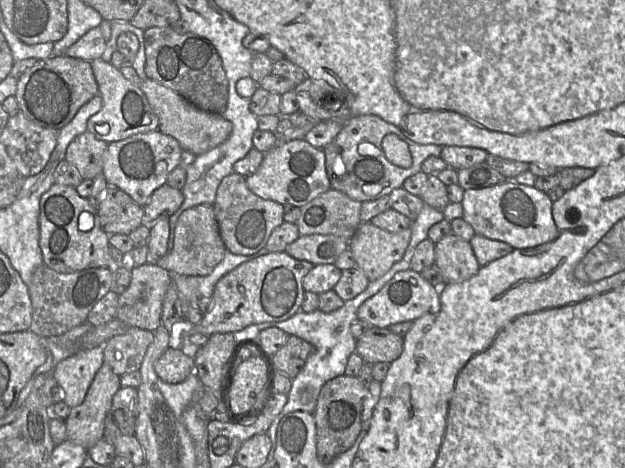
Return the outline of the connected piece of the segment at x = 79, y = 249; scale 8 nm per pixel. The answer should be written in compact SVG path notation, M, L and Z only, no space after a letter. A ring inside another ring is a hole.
M54 183L40 199L39 246L46 266L59 273L71 273L87 268L109 268L116 270L121 266L109 253L109 235L101 226L97 209L88 198L81 197L76 188ZM89 212L94 217L94 227L83 232L78 227L79 215Z

